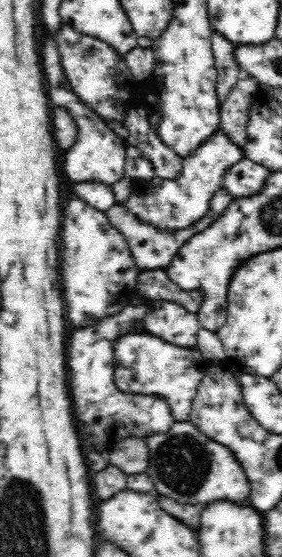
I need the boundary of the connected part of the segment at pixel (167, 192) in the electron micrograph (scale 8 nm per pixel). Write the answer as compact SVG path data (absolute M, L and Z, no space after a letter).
M219 128L189 157L183 159L183 171L178 177L174 180L152 178L133 181L132 196L123 205L141 221L162 230L176 231L178 228L186 228L208 212L212 198L221 189L226 171L243 158L246 158L243 147L230 140L230 137Z

